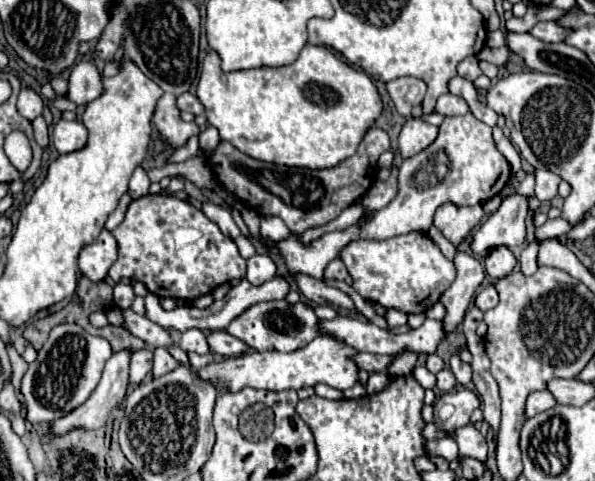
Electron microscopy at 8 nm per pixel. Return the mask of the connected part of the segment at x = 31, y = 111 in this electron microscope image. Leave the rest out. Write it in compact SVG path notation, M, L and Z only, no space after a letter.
M24 88L18 96L18 112L28 118L34 120L36 116L40 116L44 110L44 100L38 92L34 92L32 88Z

